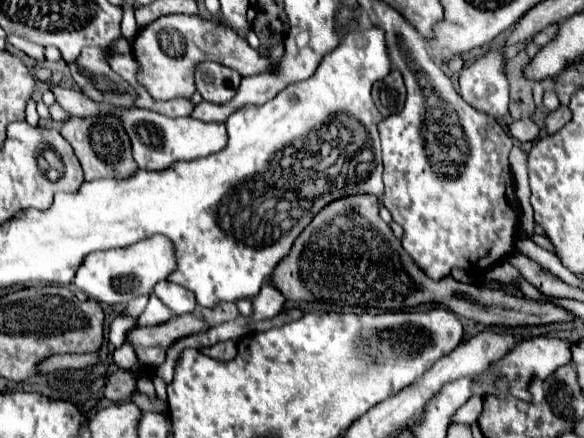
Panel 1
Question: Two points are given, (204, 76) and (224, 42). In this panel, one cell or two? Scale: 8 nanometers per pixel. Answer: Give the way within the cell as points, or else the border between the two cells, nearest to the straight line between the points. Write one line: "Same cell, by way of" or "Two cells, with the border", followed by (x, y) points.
Two cells, with the border (196, 91), (194, 83), (196, 67), (201, 62), (207, 60), (234, 68), (241, 73), (243, 78)

